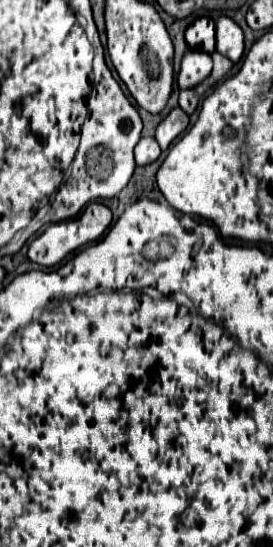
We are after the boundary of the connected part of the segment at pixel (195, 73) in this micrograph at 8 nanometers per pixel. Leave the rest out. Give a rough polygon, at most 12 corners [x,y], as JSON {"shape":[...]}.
{"shape":[[187,50],[177,74],[179,88],[209,76],[209,54]]}

